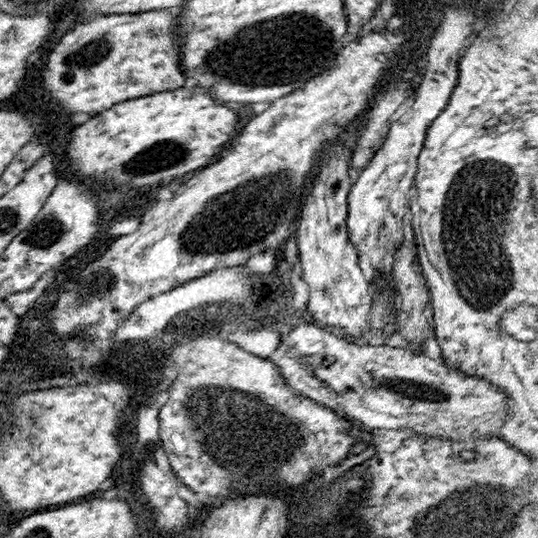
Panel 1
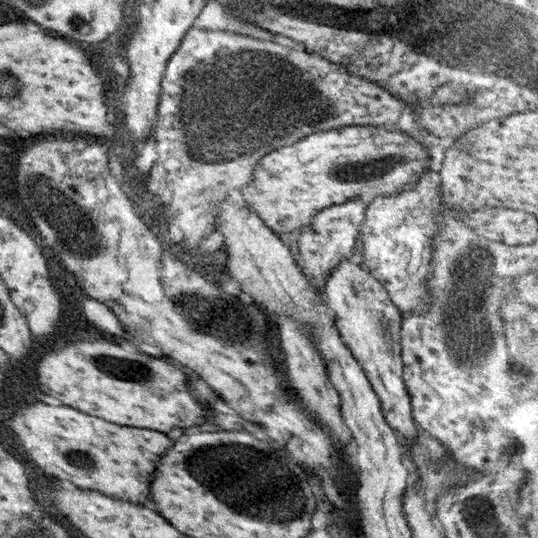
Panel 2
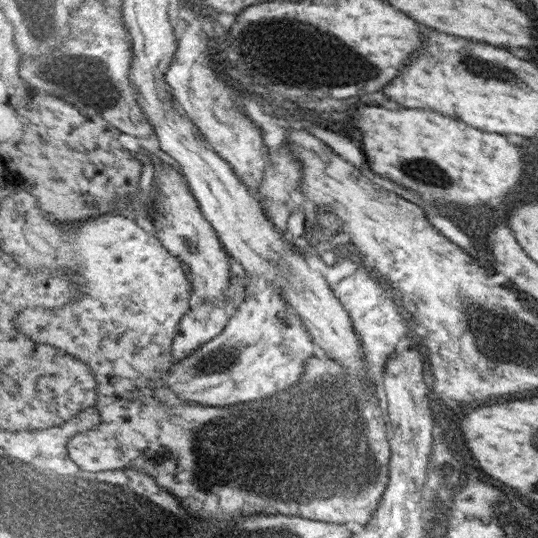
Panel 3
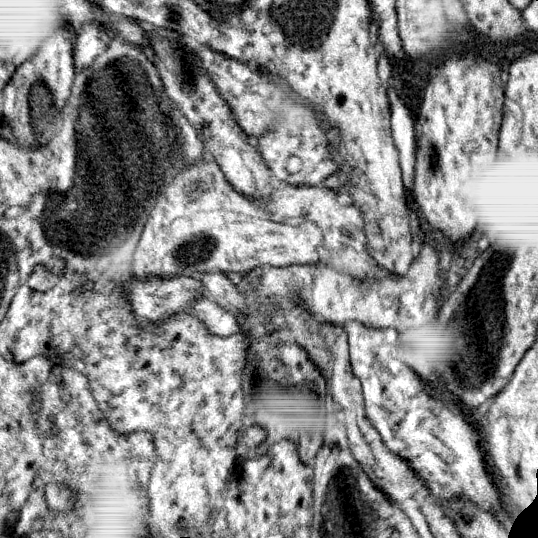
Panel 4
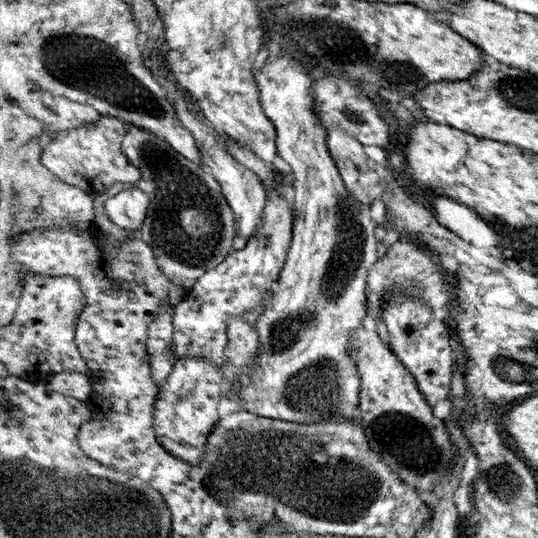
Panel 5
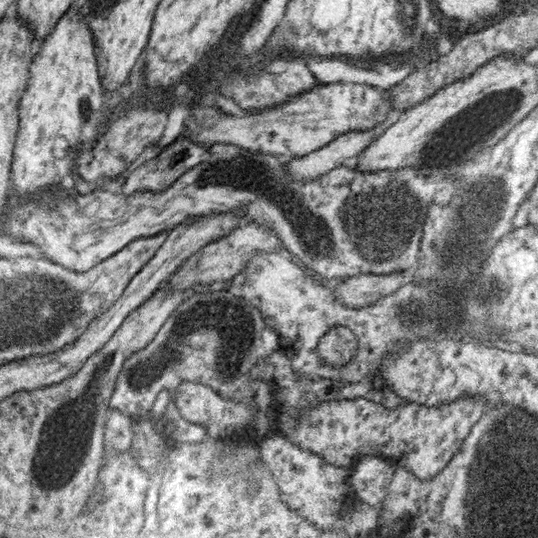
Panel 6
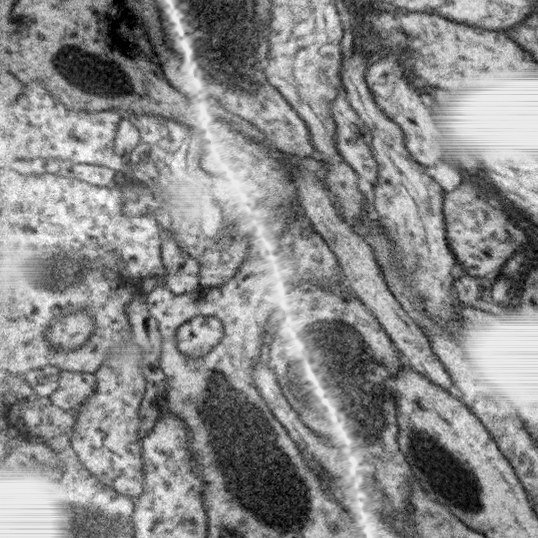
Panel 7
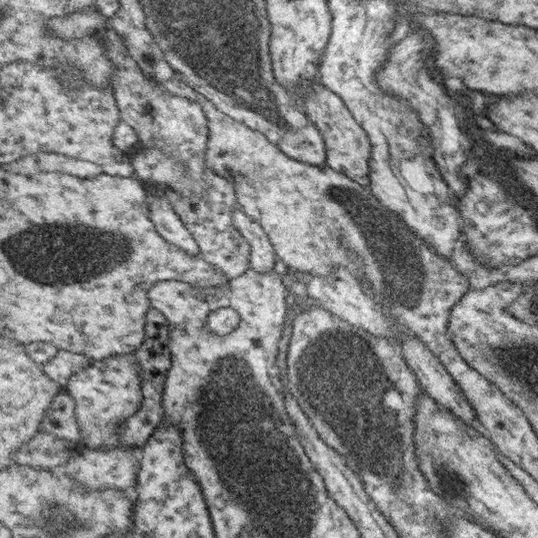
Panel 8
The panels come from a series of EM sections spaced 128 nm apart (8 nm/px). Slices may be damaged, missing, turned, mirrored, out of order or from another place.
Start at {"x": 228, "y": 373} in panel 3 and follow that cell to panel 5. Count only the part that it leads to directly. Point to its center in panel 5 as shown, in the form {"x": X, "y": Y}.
{"x": 304, "y": 373}

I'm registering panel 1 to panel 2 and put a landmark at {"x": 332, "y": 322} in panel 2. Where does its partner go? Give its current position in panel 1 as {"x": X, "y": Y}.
{"x": 335, "y": 216}

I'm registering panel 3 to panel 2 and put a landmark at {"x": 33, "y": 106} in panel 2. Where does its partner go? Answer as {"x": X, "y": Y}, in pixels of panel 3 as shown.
{"x": 507, "y": 421}

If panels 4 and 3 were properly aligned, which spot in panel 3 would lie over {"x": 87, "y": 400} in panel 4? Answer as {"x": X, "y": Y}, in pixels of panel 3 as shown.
{"x": 69, "y": 362}

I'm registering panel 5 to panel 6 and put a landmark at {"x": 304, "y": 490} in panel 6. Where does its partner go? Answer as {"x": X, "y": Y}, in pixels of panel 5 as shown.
{"x": 53, "y": 311}

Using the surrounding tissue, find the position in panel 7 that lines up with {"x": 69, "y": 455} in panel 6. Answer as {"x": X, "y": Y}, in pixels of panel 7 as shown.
{"x": 80, "y": 81}

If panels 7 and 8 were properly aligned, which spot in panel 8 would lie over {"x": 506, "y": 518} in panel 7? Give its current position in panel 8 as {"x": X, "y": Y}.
{"x": 506, "y": 516}

